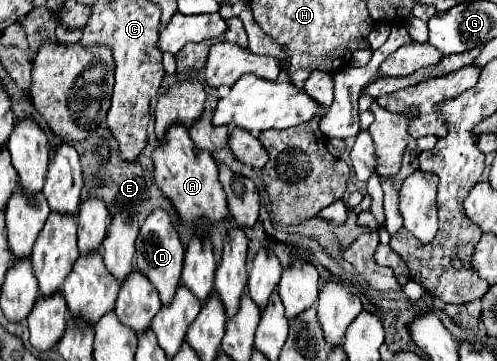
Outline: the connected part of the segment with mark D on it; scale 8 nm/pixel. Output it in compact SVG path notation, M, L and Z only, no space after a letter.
M155 209L143 223L141 231L139 231L139 237L137 237L137 253L135 253L135 259L137 259L137 269L141 273L145 273L151 283L157 287L159 291L159 297L161 297L161 303L171 303L173 295L175 295L175 289L181 281L181 269L183 269L183 245L179 241L179 233L175 231L175 225L171 221L171 215L165 211L165 209Z

